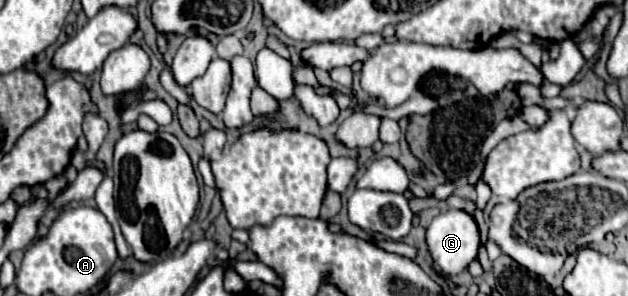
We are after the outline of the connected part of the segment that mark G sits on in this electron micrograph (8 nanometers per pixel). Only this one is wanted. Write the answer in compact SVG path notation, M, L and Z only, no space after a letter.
M446 210L442 214L438 214L432 224L428 226L426 232L426 242L428 242L428 250L434 258L434 262L440 266L440 270L444 274L458 274L462 272L478 254L478 246L480 246L480 232L478 232L478 224L474 220L474 216L470 216L464 210Z

